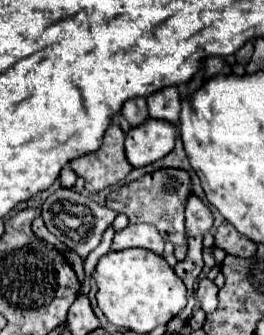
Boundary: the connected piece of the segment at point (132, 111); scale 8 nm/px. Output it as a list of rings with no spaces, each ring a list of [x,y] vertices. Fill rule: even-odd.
[[[131,99],[129,103],[125,103],[125,105],[123,105],[121,115],[129,121],[129,125],[131,125],[131,127],[137,127],[137,125],[145,123],[145,121],[149,119],[145,99]]]

